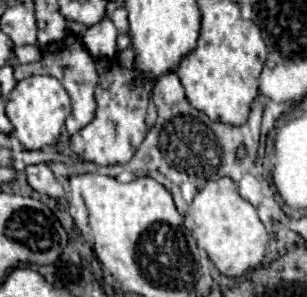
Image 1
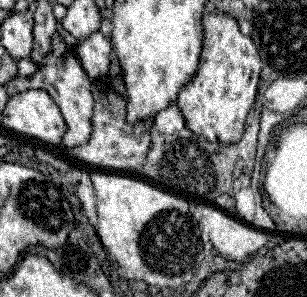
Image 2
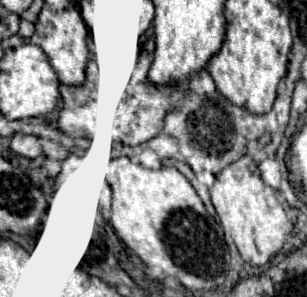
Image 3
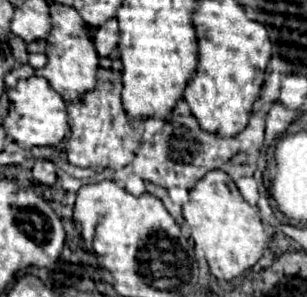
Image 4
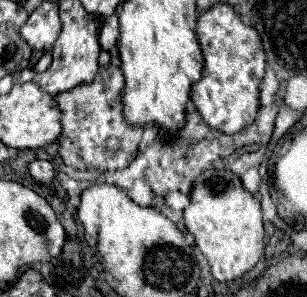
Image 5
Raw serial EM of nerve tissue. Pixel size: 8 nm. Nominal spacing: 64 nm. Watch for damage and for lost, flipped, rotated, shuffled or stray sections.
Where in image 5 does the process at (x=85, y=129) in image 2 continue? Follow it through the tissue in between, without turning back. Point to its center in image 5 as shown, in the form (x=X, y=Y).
(x=75, y=53)

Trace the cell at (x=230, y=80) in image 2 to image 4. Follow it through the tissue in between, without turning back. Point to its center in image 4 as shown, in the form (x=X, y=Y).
(x=222, y=97)

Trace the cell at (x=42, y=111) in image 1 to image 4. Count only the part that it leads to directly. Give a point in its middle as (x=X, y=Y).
(x=38, y=118)

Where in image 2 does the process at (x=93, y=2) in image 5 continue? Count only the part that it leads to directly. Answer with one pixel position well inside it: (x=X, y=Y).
(x=83, y=18)

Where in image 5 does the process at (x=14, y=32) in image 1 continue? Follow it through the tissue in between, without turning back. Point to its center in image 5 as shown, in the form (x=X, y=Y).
(x=43, y=28)

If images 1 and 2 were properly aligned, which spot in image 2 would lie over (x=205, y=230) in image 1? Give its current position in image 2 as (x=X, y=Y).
(x=211, y=218)

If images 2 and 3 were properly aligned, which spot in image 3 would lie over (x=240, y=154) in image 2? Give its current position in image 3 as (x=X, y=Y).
(x=268, y=123)

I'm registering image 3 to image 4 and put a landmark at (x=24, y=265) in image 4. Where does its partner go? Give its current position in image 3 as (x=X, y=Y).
(x=4, y=232)

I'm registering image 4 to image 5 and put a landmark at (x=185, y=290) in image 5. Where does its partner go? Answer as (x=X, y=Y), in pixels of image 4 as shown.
(x=181, y=291)

